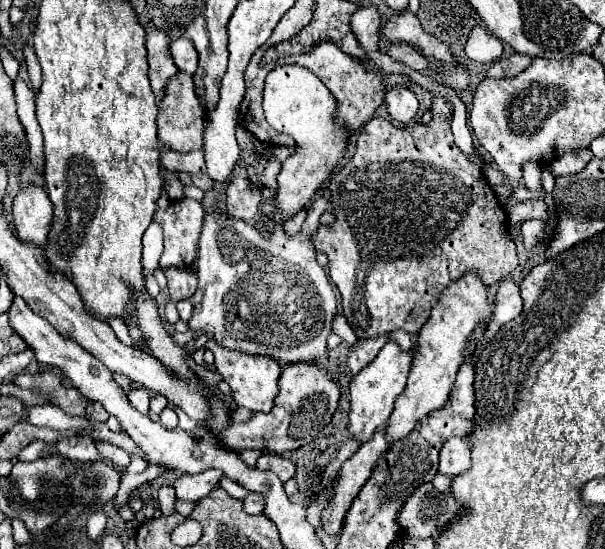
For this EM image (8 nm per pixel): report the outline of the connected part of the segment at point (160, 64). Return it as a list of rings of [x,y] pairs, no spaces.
[[[150,31],[146,35],[146,49],[148,49],[148,65],[150,65],[150,83],[156,95],[158,105],[162,103],[164,91],[166,91],[166,81],[170,81],[172,75],[178,73],[170,49],[168,49],[168,35],[162,31]]]

